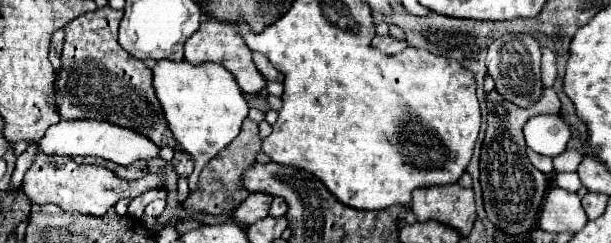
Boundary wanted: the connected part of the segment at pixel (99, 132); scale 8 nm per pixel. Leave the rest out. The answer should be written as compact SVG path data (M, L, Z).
M80 120L80 122L58 122L46 130L46 136L40 140L40 148L46 154L60 154L60 156L98 156L106 158L110 162L116 162L120 166L130 166L136 160L150 160L158 156L158 146L154 142L148 142L142 134L136 134L134 130L124 130L120 126L112 126L110 122L92 122L92 120Z

